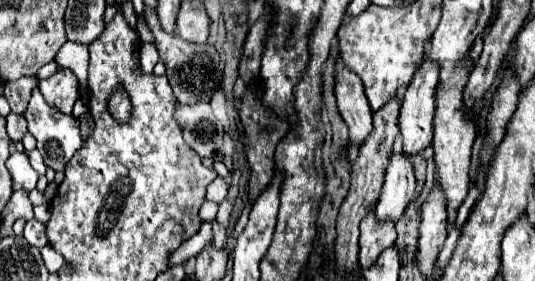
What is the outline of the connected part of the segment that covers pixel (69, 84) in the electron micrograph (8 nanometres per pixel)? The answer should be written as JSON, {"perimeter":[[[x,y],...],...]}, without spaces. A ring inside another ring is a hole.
{"perimeter":[[[60,69],[56,75],[40,81],[40,91],[50,107],[70,115],[72,105],[78,99],[78,79],[72,71]]]}

